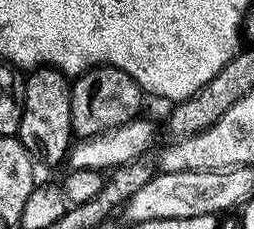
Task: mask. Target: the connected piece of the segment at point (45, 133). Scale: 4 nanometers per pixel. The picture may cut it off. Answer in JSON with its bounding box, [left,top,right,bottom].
[16,67,72,166]

